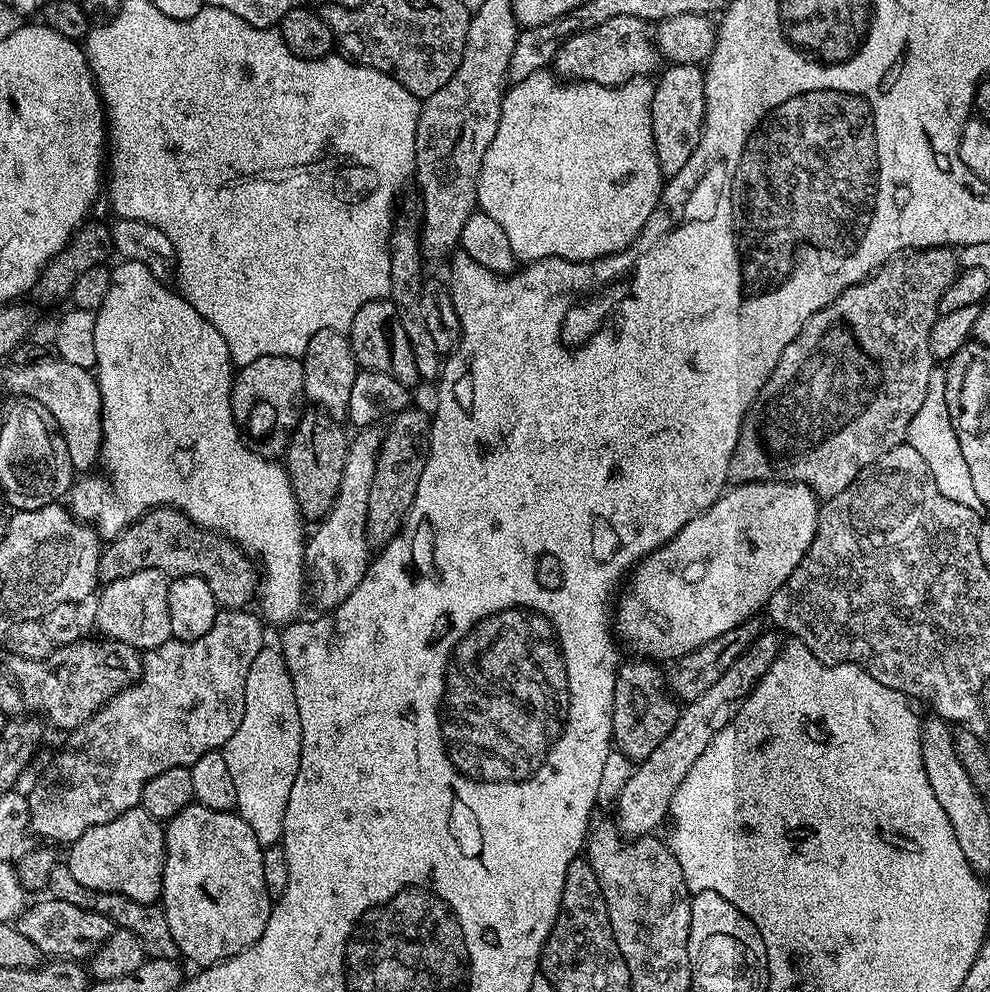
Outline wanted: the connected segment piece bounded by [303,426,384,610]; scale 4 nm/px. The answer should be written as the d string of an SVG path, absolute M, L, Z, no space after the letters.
M364 426L357 436L348 442L346 464L342 466L342 482L338 494L324 519L315 525L316 533L303 545L304 564L310 577L310 596L316 599L317 609L337 608L362 582L370 563L368 542L368 503L370 502L370 482L374 476L374 466L380 453L380 443L384 441L383 431L376 426Z

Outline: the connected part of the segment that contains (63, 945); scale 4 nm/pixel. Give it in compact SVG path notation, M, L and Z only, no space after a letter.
M51 898L38 901L33 908L32 905L25 907L15 925L22 934L26 934L26 938L30 938L30 942L34 942L34 946L38 946L38 950L45 957L77 962L91 958L108 941L114 930L112 920L102 913L86 910L82 906L70 906L70 902Z

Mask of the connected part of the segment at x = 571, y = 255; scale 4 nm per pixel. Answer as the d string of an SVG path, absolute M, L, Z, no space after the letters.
M545 70L530 74L530 78L515 81L505 91L504 100L500 103L500 121L494 134L494 142L490 142L482 158L482 170L476 183L476 202L479 211L485 212L490 218L494 218L494 222L498 222L498 226L502 226L517 261L545 260L551 256L563 260L597 260L622 251L634 242L634 238L638 238L642 226L646 226L646 218L650 218L654 206L658 206L662 191L662 177L654 150L652 129L652 99L655 89L655 83L647 76L635 76L617 88L607 88L601 84L561 82L551 71Z

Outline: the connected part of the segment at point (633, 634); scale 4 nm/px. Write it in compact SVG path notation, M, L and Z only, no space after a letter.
M766 480L758 484L736 484L731 490L725 491L720 499L716 500L698 518L686 522L674 538L670 538L661 548L655 548L651 554L644 557L635 568L632 569L619 593L618 599L614 604L614 632L621 641L632 640L632 644L637 648L641 657L647 658L653 662L674 661L679 656L690 654L698 650L710 638L718 638L718 634L726 634L726 630L734 630L744 620L751 620L757 615L756 611L763 609L768 600L794 574L798 562L802 562L804 551L810 546L810 542L816 533L816 519L820 517L820 508L818 507L818 497L811 488L804 484L789 482L786 480Z

